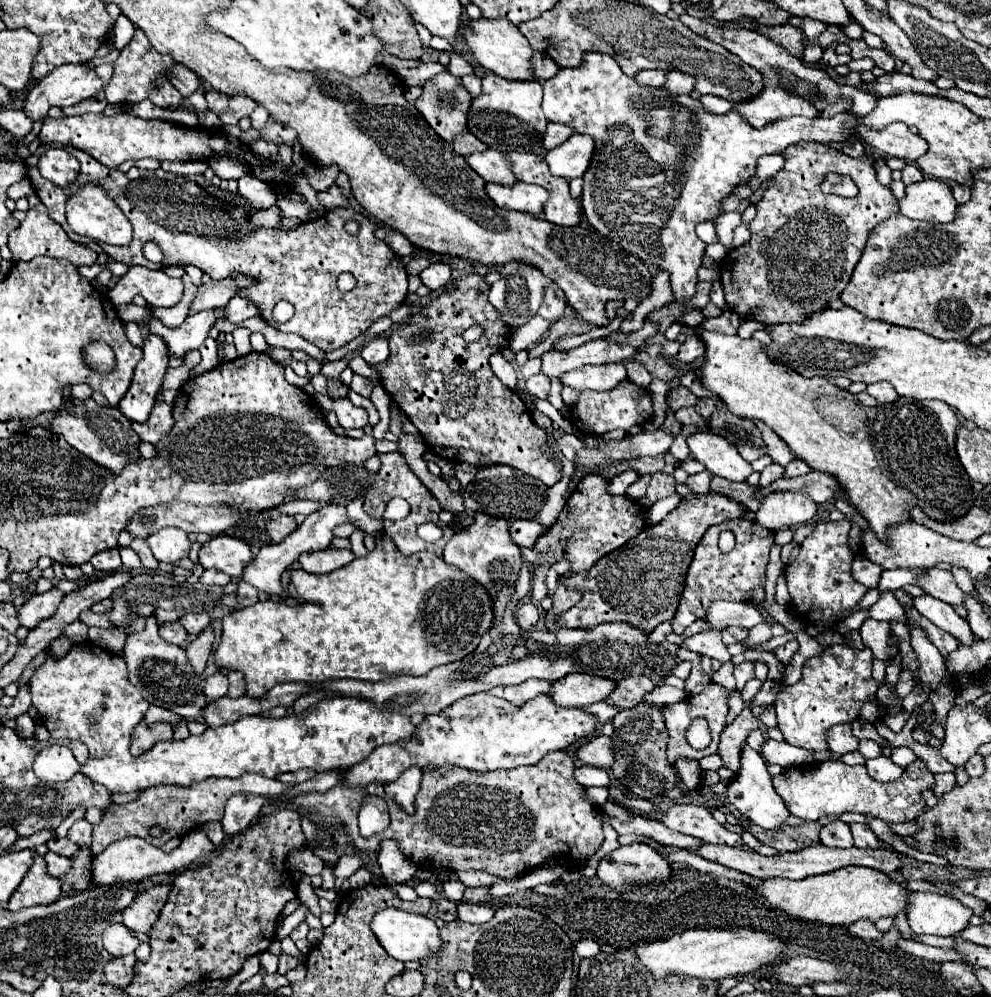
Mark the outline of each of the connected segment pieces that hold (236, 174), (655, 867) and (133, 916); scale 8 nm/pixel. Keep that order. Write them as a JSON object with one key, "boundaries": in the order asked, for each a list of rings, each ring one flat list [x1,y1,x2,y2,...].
{"boundaries":[[[214,158,214,160,210,160,210,168,222,180,238,180,238,178,248,174,244,164,230,160,230,158]],[[632,842,618,846,600,860,598,878,610,888,626,890,632,884,666,882,670,878,670,866,652,846]],[[162,884,144,890,126,910,122,910,122,924,132,932,148,932,154,920,158,920,158,912,166,904,170,890,172,884]]]}

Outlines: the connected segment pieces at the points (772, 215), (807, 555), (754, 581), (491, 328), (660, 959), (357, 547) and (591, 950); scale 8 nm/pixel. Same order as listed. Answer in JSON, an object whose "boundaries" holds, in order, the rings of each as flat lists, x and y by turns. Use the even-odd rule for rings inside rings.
{"boundaries":[[[802,142,788,146,786,152,780,152,780,156,784,158,784,166,772,176,770,186,756,204,758,212,756,218,750,222,750,242,728,252,720,266,720,280,730,310,734,310,740,318,754,314,754,318,766,324,804,320,808,314,824,310,830,300,838,300,842,290,850,282,854,266,862,256,870,230,892,216,892,212,898,212,894,194,876,178,874,156,868,150,862,158,850,158,836,148],[828,172,854,176,854,182,860,190,858,196,840,198,824,194,820,190,820,184]],[[848,520,818,524,814,532,802,542,798,558,784,568,794,612,798,620,802,620,804,624,828,622,832,616,840,614,842,610,854,608,868,590,866,586,858,584,850,574,854,560,854,554,848,548,850,526,852,524]],[[738,518,728,520,718,526,706,530,702,540,696,546,694,560,688,568,684,592,680,596,680,606,674,614,672,628,674,632,682,634,692,622,706,616,706,608,712,600,732,600,732,602,750,602,752,592,756,588,764,588,766,582,766,566,768,566,768,552,774,544,774,532,762,528,758,522],[722,530,730,530,736,536,736,546,732,552,722,554,718,548,718,536]],[[464,274,454,280,452,288,444,290,444,294,426,304,418,314,412,314,408,322,392,328,390,358,386,362,372,364,372,368,382,378,380,382,384,390,418,428,420,436,436,456,448,462,468,462,476,468,486,464,510,464,512,468,542,480,546,486,554,486,560,480,560,468,552,464,540,450,540,446,546,446,546,430,530,418,530,410,520,396,504,386,490,368,490,356,508,344,512,330,506,326,506,322,502,322,500,312,488,302,488,290,490,286,480,274],[474,324,482,326,484,334,476,342,464,342,462,332]],[[694,928,674,934,668,940,640,944,636,948,640,962,654,974,656,980,664,980,666,974,678,974,682,978,694,976,704,980,724,980,728,976,756,972,760,966,774,962,782,952,782,940,772,938,764,930,750,928]],[[356,530,356,532,350,536,350,550,356,554,356,558,362,558,362,556,368,554,368,550,366,550,366,546,364,546,364,542,362,542,362,532,360,532,360,530]],[[580,940,574,944,574,952,580,956,580,958,592,958,600,952,600,946,594,942,594,940]]]}

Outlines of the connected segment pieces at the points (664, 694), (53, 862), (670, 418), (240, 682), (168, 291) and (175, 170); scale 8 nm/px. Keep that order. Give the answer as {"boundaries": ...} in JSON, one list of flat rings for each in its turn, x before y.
{"boundaries":[[[662,684,662,686,654,688,650,694,644,694,644,700,646,702,654,702,658,706,668,706,668,704,680,702,684,698,686,698,686,692,684,690,678,690,678,688,668,686,668,684]],[[48,852,48,854,44,856,44,860,46,860,46,864,48,864,48,874,54,876,54,878,60,878,62,872,64,872,66,868,70,868,70,858,58,856,58,854,54,854,54,852]],[[666,408,666,420,664,420,664,424,662,424,662,430,670,432,672,436,678,436,680,430,682,430,682,422,676,420,674,410,670,410,670,408]],[[228,672,228,680,230,680,230,688,228,688,230,698,238,698,246,692,246,680,242,672]],[[132,266,118,284,108,290,108,298,114,306,130,304,136,294,140,294,150,306,172,308,180,302,184,292,182,280,170,278,162,270,150,270,144,266]],[[162,162,162,170,178,176,204,174,208,170,208,162]]]}

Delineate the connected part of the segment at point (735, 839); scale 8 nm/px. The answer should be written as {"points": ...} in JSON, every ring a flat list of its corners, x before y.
{"points":[[682,804,682,806,672,806,662,822,672,828,678,830,682,834,696,834,702,842,706,844,726,844,726,846,742,846,742,838,740,834,734,834,730,830,726,830,722,824,718,824,714,820,714,816,696,804]]}

